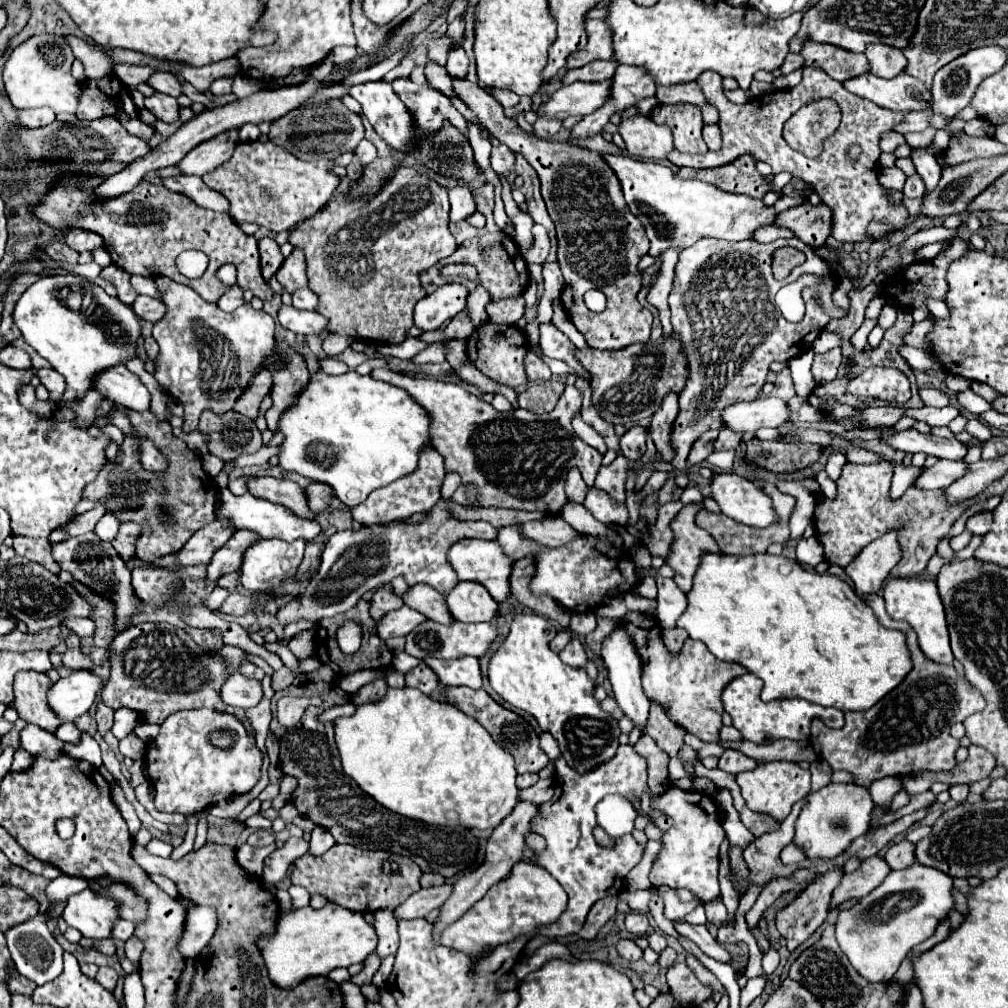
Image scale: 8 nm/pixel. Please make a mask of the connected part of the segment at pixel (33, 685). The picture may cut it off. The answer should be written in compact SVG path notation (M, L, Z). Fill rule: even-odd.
M18 672L14 682L14 708L18 710L20 718L28 724L40 726L46 732L56 732L60 726L60 718L52 714L46 694L52 688L52 680L46 674L38 672Z

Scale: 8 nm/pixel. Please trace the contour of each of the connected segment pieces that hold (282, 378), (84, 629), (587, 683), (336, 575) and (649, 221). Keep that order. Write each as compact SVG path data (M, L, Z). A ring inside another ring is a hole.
M276 346L282 356L288 360L288 364L280 370L274 370L274 386L272 386L272 406L270 410L266 410L264 418L266 418L267 427L276 434L276 426L280 420L280 414L292 406L292 398L296 398L296 394L300 394L300 390L304 390L304 386L308 384L308 370L304 364L304 358L290 346Z
M70 616L70 618L64 618L62 620L62 626L70 628L80 638L94 634L94 622L90 618L74 618L74 616Z
M518 614L508 638L490 658L488 680L504 702L534 716L540 730L556 738L562 758L572 770L586 774L616 756L622 732L618 720L602 710L594 698L596 684L588 678L586 670L566 666L558 654L548 648L554 636L556 626L552 620L536 614Z
M440 500L422 522L408 524L404 520L394 520L390 524L372 524L362 526L360 530L342 530L336 532L324 554L316 578L310 582L306 594L278 612L280 624L296 622L298 618L322 620L326 616L344 614L356 606L356 602L368 592L378 590L378 586L388 584L392 578L402 576L408 586L428 584L440 594L448 594L460 580L448 562L448 546L464 538L496 540L496 530L492 524L480 521L462 521L452 516L450 506ZM416 526L426 526L422 532L416 532Z
M606 154L604 160L612 166L612 170L616 170L632 214L646 228L652 258L658 258L672 246L684 250L686 246L696 244L700 238L720 238L734 242L754 240L756 228L776 222L778 214L774 206L766 206L762 200L746 194L724 192L700 180L684 180L660 162L642 162L612 154Z

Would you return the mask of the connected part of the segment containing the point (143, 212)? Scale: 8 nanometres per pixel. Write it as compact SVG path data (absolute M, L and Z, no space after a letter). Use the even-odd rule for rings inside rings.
M58 172L58 182L42 196L36 206L30 206L28 210L54 230L84 228L100 234L114 264L126 270L128 274L140 274L150 278L168 276L174 282L190 286L204 300L218 302L220 296L228 290L228 286L218 280L216 272L224 264L234 264L238 272L236 284L242 290L250 290L256 298L264 302L272 298L272 290L260 274L258 242L254 236L244 234L230 218L230 214L200 208L188 196L170 192L164 186L156 186L146 180L140 182L136 190L130 190L120 198L96 198L94 190L100 180L104 178L90 176L86 172ZM184 250L200 250L210 258L204 278L186 280L174 268L176 256Z

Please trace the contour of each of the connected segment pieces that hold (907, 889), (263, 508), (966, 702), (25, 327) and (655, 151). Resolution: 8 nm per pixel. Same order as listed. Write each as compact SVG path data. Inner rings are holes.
M922 864L890 872L878 888L838 916L836 940L850 964L870 982L888 982L912 946L928 940L936 926L948 918L954 908L952 886L948 874Z
M228 488L220 490L220 498L216 504L216 518L228 518L238 530L248 528L248 530L258 532L262 538L280 538L284 542L294 542L296 538L300 538L304 542L312 542L322 532L322 526L316 520L300 518L300 516L292 514L292 510L288 510L280 504L274 504L274 502L268 502L264 498L256 498L250 492L246 492L244 496L234 496L234 494L230 494Z
M878 594L866 596L866 602L876 612L882 626L902 630L908 636L908 648L912 652L914 668L902 680L902 684L898 688L894 688L888 696L884 696L870 710L866 710L866 712L846 712L844 728L834 730L834 728L824 726L820 720L814 720L812 722L812 736L810 736L812 748L816 750L816 754L818 754L818 748L820 748L820 756L832 766L832 770L850 772L852 782L858 784L858 786L864 786L864 788L868 788L874 780L884 778L884 776L906 776L906 774L918 774L918 772L924 772L924 770L952 770L952 766L956 764L954 752L960 748L960 740L950 736L950 726L956 724L956 722L964 722L970 714L982 710L986 706L984 696L980 694L978 688L974 688L970 682L966 682L966 678L958 676L954 666L938 666L936 662L926 658L924 652L918 646L916 632L908 626L908 622L892 620L888 616L886 608L884 608L884 600Z
M76 274L40 278L26 288L12 316L22 332L22 338L64 376L66 392L62 402L80 402L86 390L94 388L96 374L126 364L130 358L138 358L136 346L142 336L142 326L134 310L118 298L108 296L100 286L84 282ZM98 306L104 310L104 320L96 314ZM114 326L116 338L112 340Z
M636 114L624 118L618 126L618 132L626 142L630 156L666 160L666 156L674 150L672 130L664 124L656 124L650 116Z

